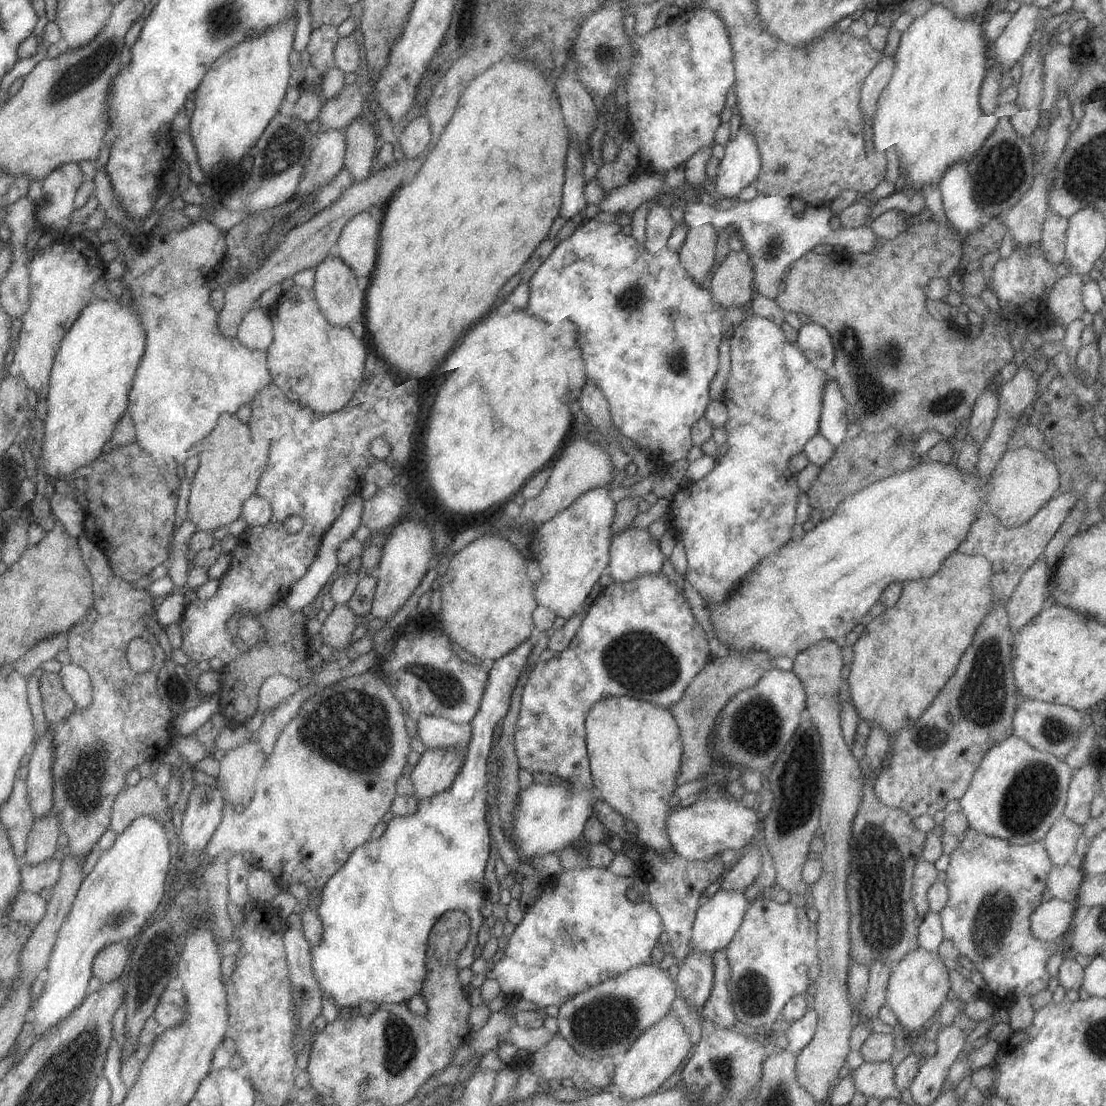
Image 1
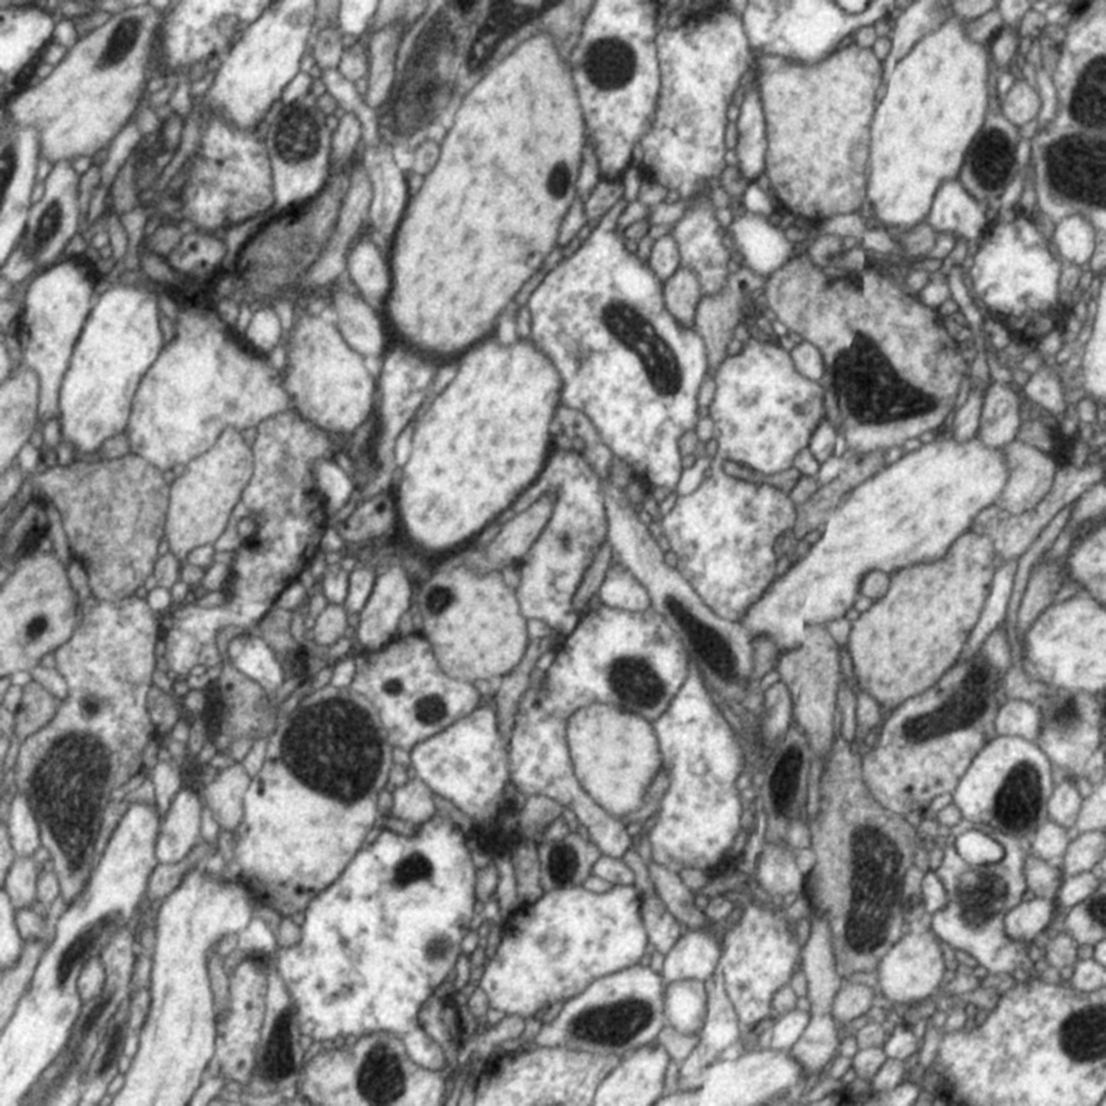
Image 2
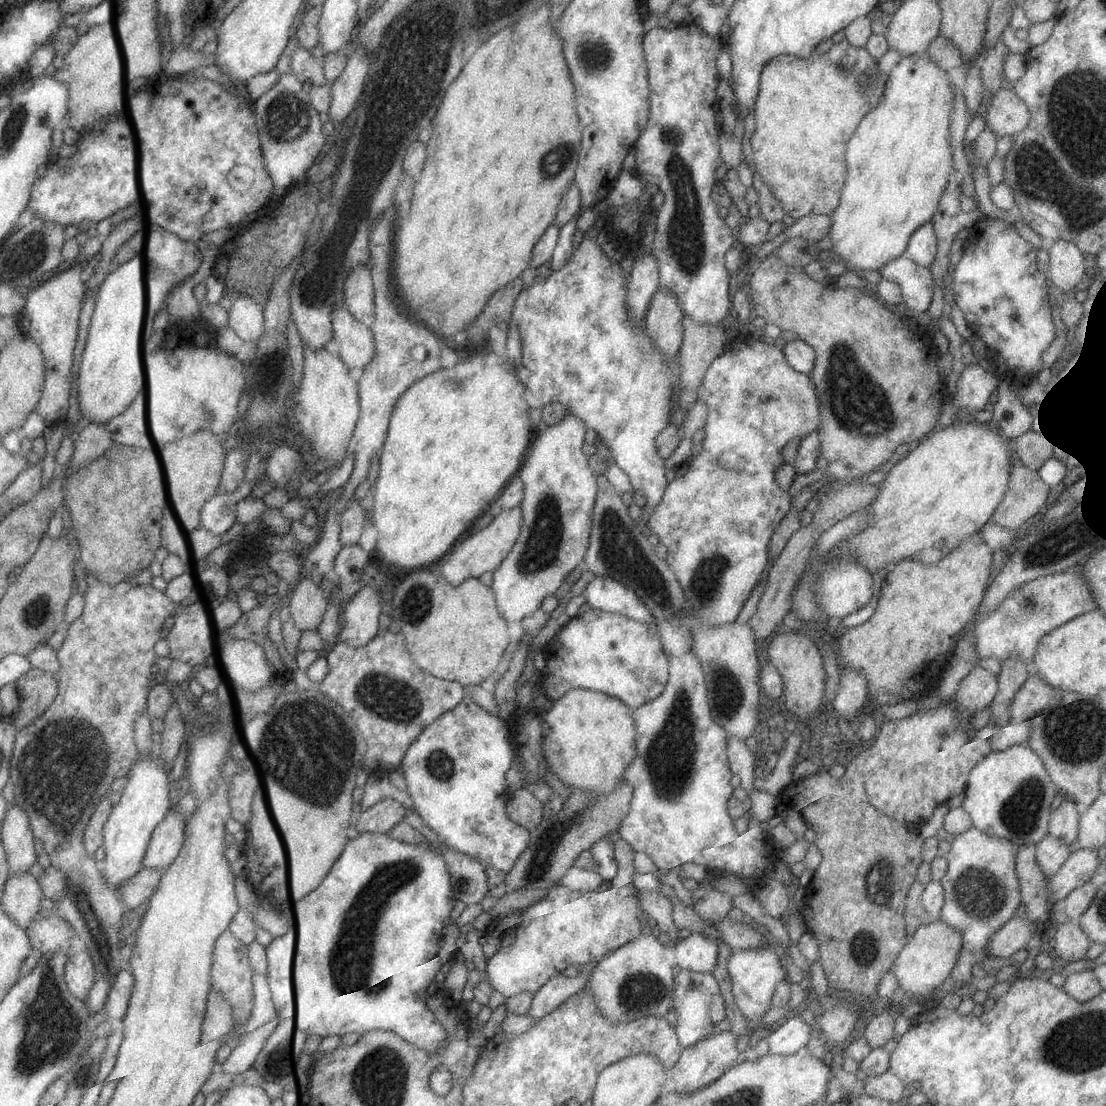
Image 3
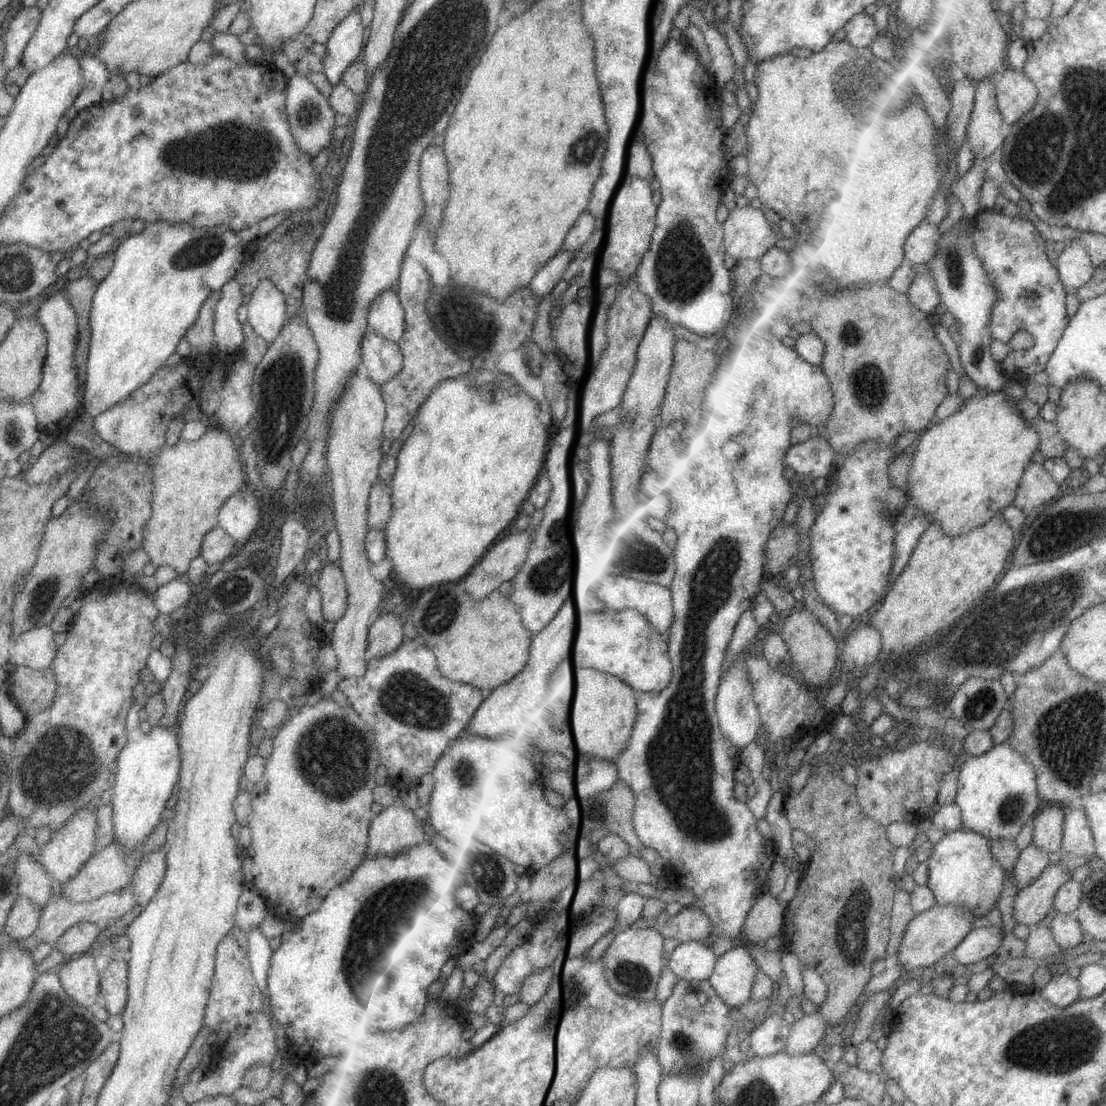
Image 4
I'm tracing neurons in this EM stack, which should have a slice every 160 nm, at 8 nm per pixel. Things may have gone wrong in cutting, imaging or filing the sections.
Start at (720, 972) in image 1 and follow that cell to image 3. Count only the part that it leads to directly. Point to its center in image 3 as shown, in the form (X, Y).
(699, 1066)

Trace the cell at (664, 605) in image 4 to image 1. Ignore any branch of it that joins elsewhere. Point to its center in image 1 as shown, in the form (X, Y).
(633, 552)

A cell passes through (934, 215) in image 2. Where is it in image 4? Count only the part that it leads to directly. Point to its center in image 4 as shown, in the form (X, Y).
(921, 246)

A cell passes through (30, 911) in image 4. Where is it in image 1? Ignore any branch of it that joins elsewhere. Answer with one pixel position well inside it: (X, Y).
(42, 843)

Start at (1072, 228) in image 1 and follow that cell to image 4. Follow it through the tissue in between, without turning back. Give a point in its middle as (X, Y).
(1076, 268)

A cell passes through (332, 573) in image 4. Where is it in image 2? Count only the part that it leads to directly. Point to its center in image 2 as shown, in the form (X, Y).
(331, 625)

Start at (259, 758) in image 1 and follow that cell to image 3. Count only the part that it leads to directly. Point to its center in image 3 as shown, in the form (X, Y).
(242, 786)

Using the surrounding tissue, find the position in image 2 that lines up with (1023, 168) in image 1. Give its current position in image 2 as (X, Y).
(1016, 162)

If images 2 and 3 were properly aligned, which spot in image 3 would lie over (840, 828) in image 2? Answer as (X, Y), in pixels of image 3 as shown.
(847, 834)

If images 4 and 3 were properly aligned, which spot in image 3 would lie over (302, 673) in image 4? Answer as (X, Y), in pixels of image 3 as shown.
(275, 674)

